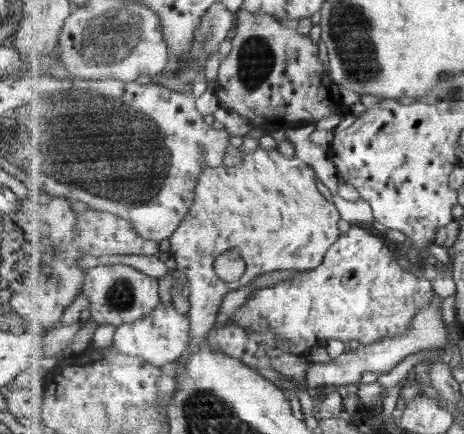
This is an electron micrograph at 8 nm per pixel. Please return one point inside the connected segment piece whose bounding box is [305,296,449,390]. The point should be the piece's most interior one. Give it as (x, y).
(428, 331)

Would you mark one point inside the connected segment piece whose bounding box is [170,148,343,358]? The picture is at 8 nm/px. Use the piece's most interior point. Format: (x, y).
(269, 210)

